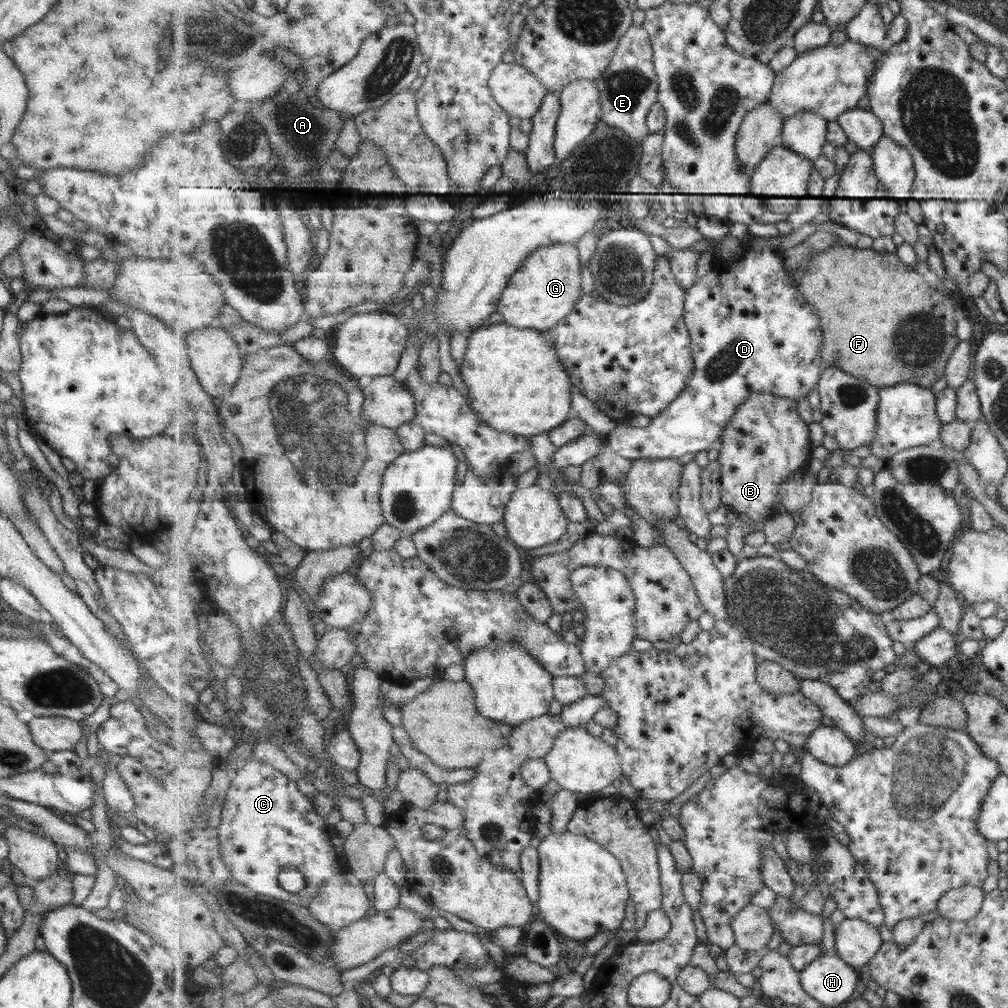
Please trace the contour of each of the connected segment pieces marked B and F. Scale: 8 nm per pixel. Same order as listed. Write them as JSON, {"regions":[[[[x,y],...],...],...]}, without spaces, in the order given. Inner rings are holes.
{"regions":[[[[760,392],[750,394],[736,410],[734,417],[725,425],[721,444],[723,448],[718,453],[718,461],[722,466],[721,494],[722,502],[730,510],[742,512],[752,520],[767,522],[784,508],[780,486],[792,474],[804,469],[810,470],[816,466],[812,459],[813,447],[809,440],[809,428],[797,410],[797,401],[777,396],[773,393]]],[[[837,244],[816,253],[806,266],[799,292],[805,294],[809,304],[813,304],[821,316],[821,328],[825,328],[822,357],[827,367],[841,368],[877,388],[910,383],[931,389],[935,382],[946,379],[948,361],[960,344],[955,335],[959,319],[957,310],[949,296],[929,286],[923,276],[905,264],[897,253]]]]}

